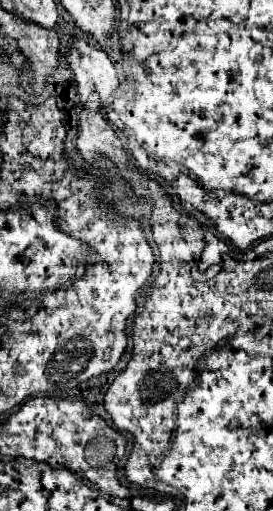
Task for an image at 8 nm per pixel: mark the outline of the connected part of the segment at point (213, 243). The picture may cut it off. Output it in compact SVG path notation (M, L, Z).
M210 226L204 228L204 242L206 242L206 246L204 246L204 250L202 250L200 264L198 264L198 268L200 268L202 272L204 272L206 268L210 268L212 264L222 264L220 254L228 250L226 242L224 242L222 238L218 238L216 230L210 228Z

